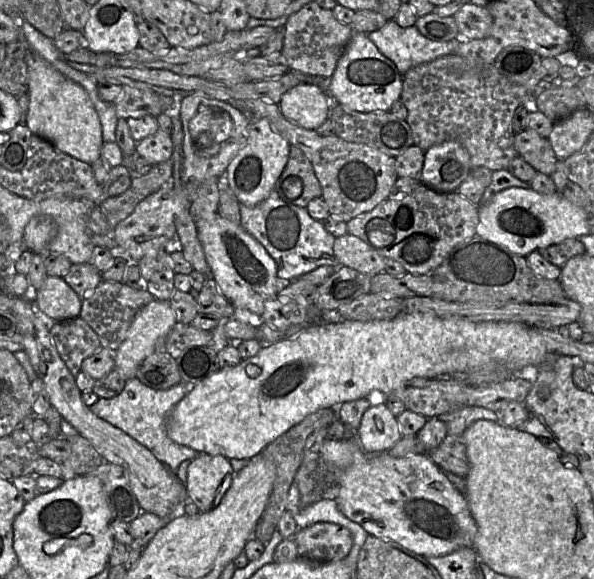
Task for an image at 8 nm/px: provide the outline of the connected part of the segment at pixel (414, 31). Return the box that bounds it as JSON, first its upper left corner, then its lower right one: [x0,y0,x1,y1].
[367,20,461,75]

